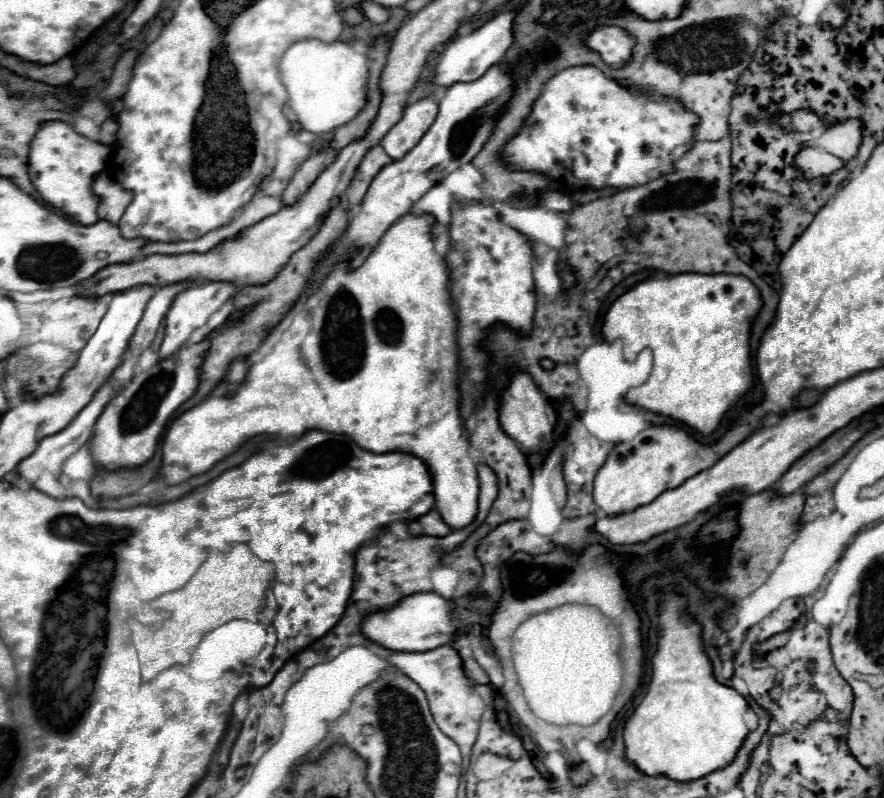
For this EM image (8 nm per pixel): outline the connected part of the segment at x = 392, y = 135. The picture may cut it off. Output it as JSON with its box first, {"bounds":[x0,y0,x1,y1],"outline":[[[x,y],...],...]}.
{"bounds":[380,98,438,160],"outline":[[[432,98],[408,104],[402,120],[388,130],[380,146],[392,160],[400,160],[420,142],[420,138],[436,120],[436,114],[438,114],[438,104]]]}

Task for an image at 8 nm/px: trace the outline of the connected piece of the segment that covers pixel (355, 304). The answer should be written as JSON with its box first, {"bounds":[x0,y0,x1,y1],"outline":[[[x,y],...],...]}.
{"bounds":[160,214,478,530],"outline":[[[404,214],[398,222],[394,222],[386,234],[380,238],[380,242],[374,246],[374,250],[368,254],[368,258],[362,262],[360,268],[350,270],[348,260],[338,262],[330,274],[324,278],[324,284],[310,294],[300,306],[296,306],[290,312],[290,322],[286,324],[286,328],[282,330],[278,342],[272,345],[270,341],[266,341],[253,354],[248,356],[249,368],[244,382],[236,388],[233,396],[226,396],[226,384],[219,384],[206,398],[206,400],[196,404],[194,408],[186,410],[184,414],[180,414],[168,428],[166,436],[164,436],[164,444],[162,444],[162,472],[160,478],[162,480],[170,480],[170,484],[180,484],[184,480],[188,480],[190,476],[196,474],[204,474],[208,472],[216,462],[224,460],[226,456],[234,454],[240,446],[244,446],[250,438],[254,436],[278,436],[282,440],[292,440],[292,438],[300,438],[302,434],[306,434],[308,430],[324,430],[324,432],[332,432],[332,434],[344,434],[348,438],[352,438],[360,448],[368,450],[368,452],[414,452],[414,456],[426,460],[426,464],[430,464],[430,474],[434,476],[434,496],[436,496],[436,510],[442,516],[442,520],[446,520],[446,524],[452,530],[464,528],[468,524],[472,524],[472,520],[476,518],[478,512],[478,476],[476,476],[476,464],[470,458],[470,442],[468,436],[464,434],[462,428],[462,418],[460,418],[460,368],[458,368],[458,322],[456,316],[450,308],[450,294],[448,294],[448,266],[446,260],[434,250],[434,238],[432,238],[432,226],[434,226],[434,216],[432,214]]]}

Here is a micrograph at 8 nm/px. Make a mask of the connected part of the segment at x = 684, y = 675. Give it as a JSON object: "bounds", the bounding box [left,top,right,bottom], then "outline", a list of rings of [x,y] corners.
{"bounds":[624,594,750,782],"outline":[[[662,594],[658,598],[658,648],[650,660],[652,680],[644,700],[636,706],[632,716],[624,724],[624,744],[626,762],[634,764],[646,776],[666,776],[676,782],[690,782],[704,778],[706,774],[728,766],[750,728],[744,722],[744,712],[750,708],[746,698],[734,688],[720,684],[714,678],[712,662],[704,652],[702,626],[688,612],[688,600],[684,594]]]}

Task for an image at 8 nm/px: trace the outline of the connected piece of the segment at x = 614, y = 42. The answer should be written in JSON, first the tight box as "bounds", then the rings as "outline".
{"bounds":[584,22,636,68],"outline":[[[610,22],[596,24],[594,30],[590,30],[584,36],[584,46],[596,54],[610,66],[610,68],[622,68],[630,62],[630,50],[634,48],[636,38]]]}

